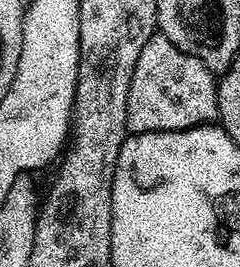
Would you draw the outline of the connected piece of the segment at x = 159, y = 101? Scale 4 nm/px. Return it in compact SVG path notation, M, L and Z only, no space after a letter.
M153 35L142 47L138 63L134 63L134 75L130 79L130 95L126 103L128 127L133 134L166 133L173 129L187 129L193 123L203 122L217 112L216 87L217 78L194 55L179 49L170 39L162 35Z

